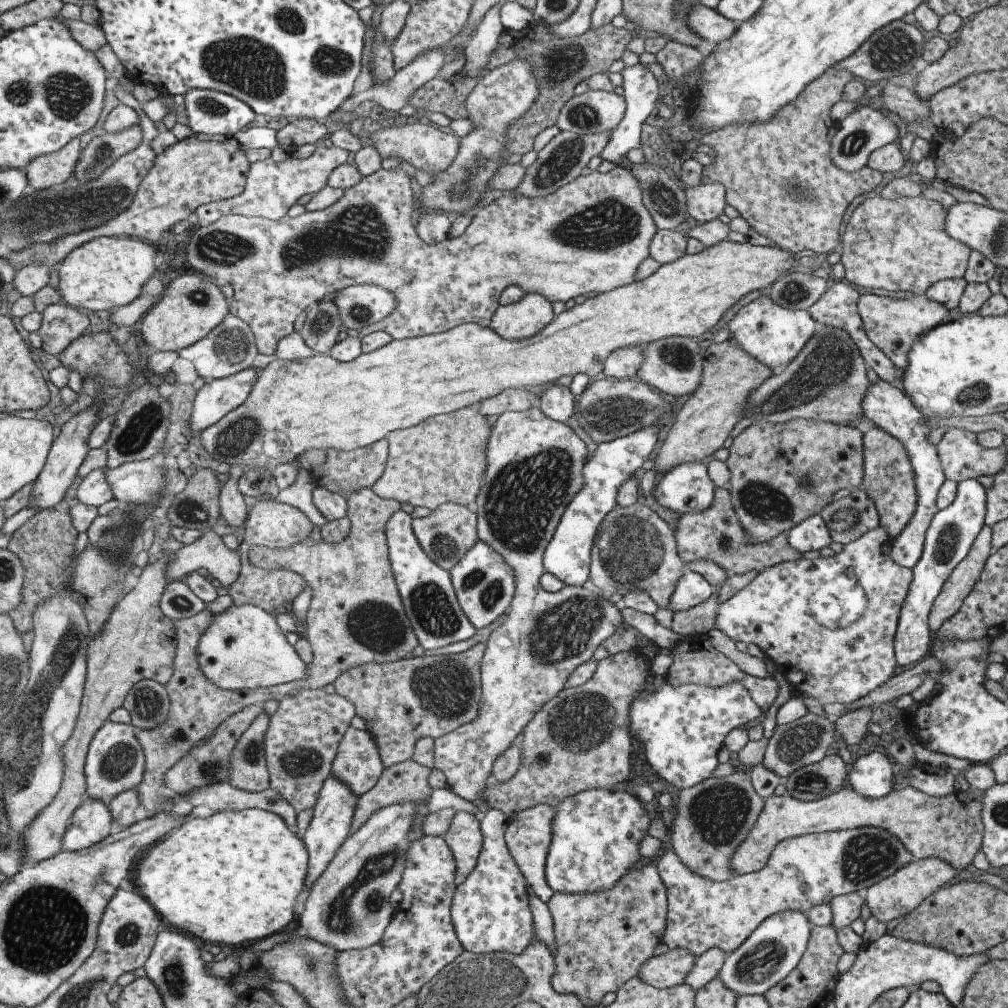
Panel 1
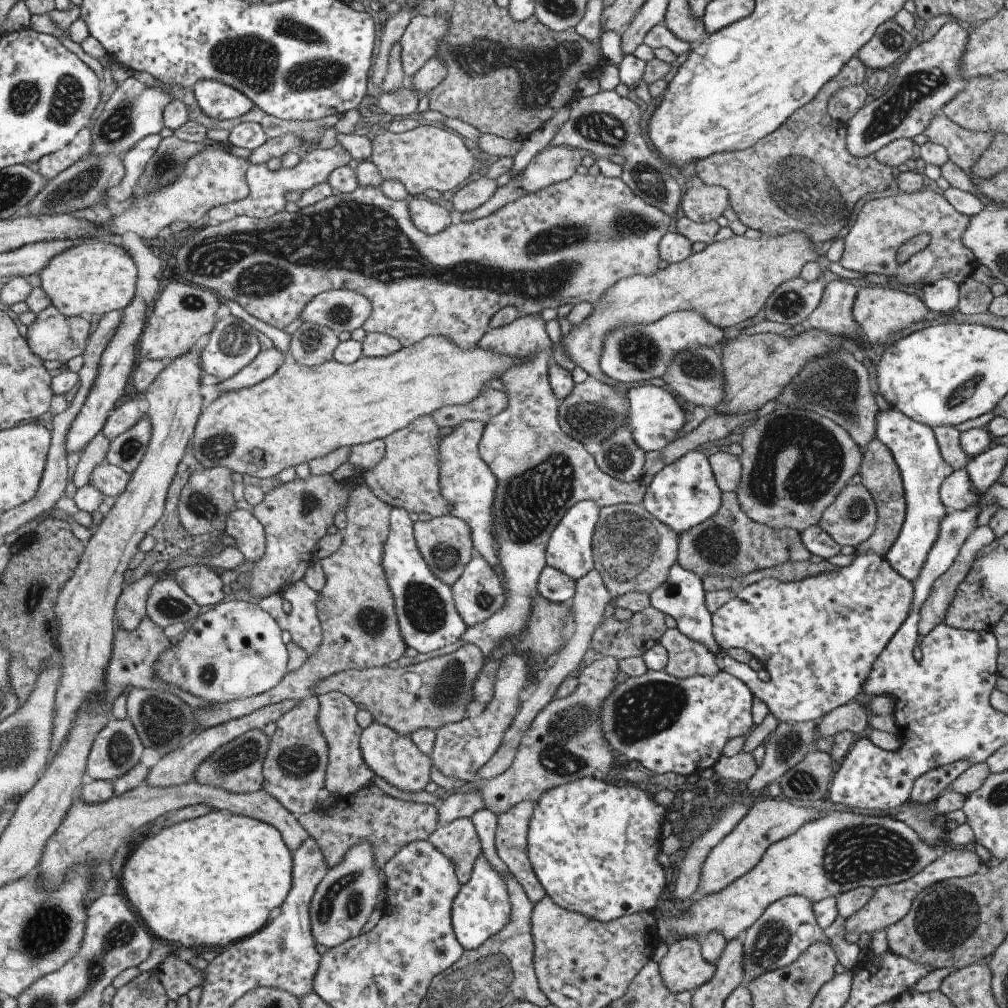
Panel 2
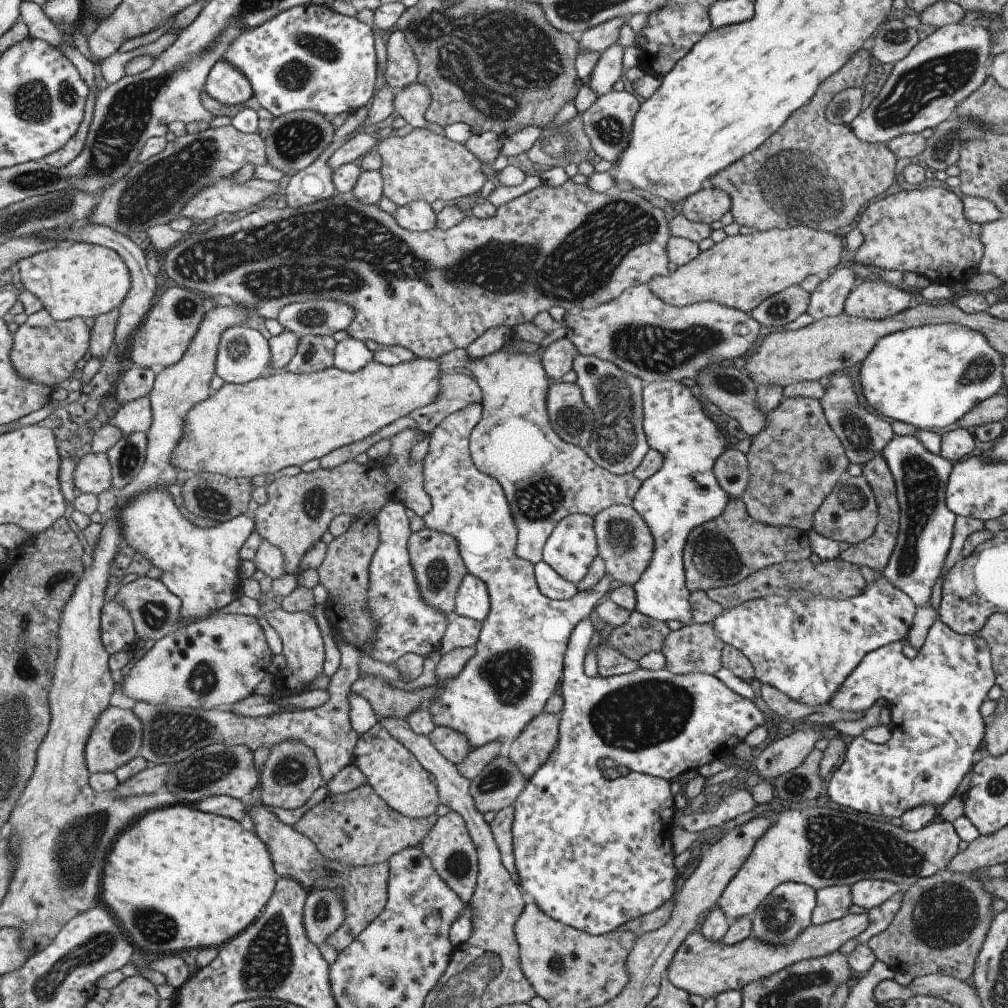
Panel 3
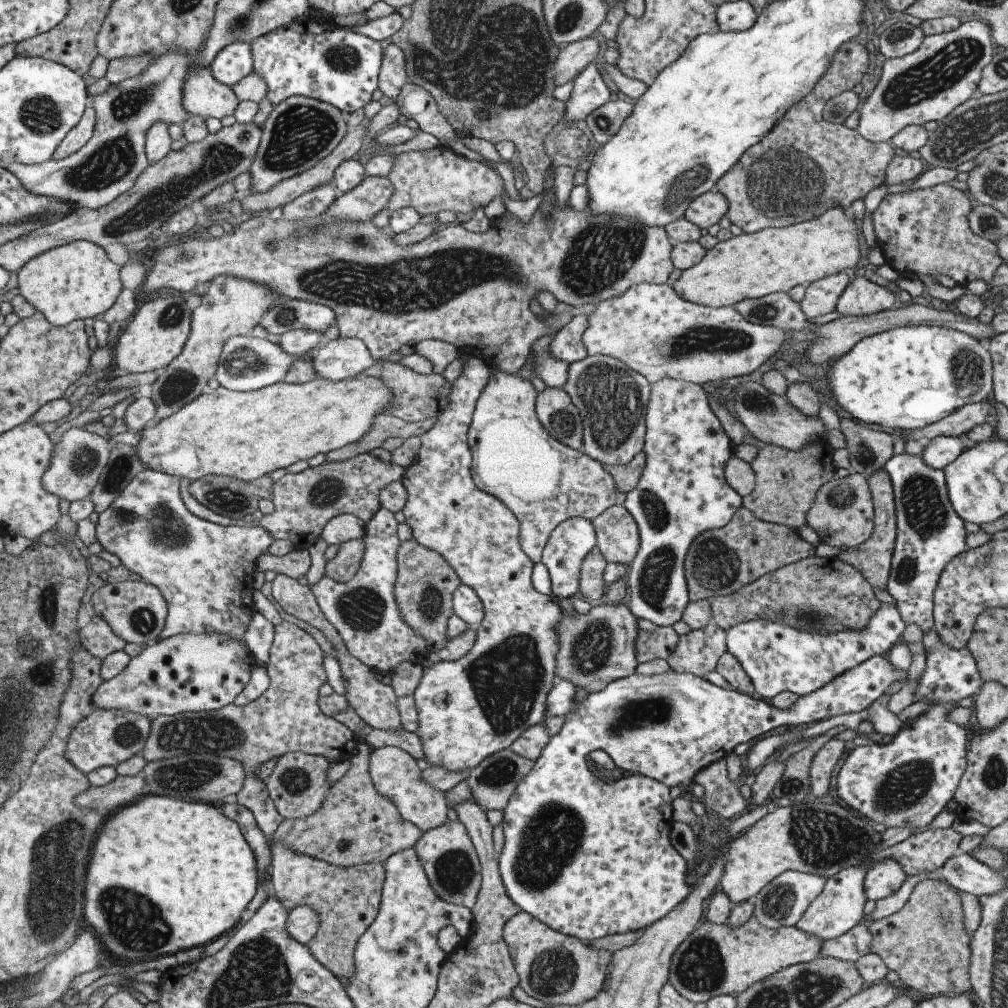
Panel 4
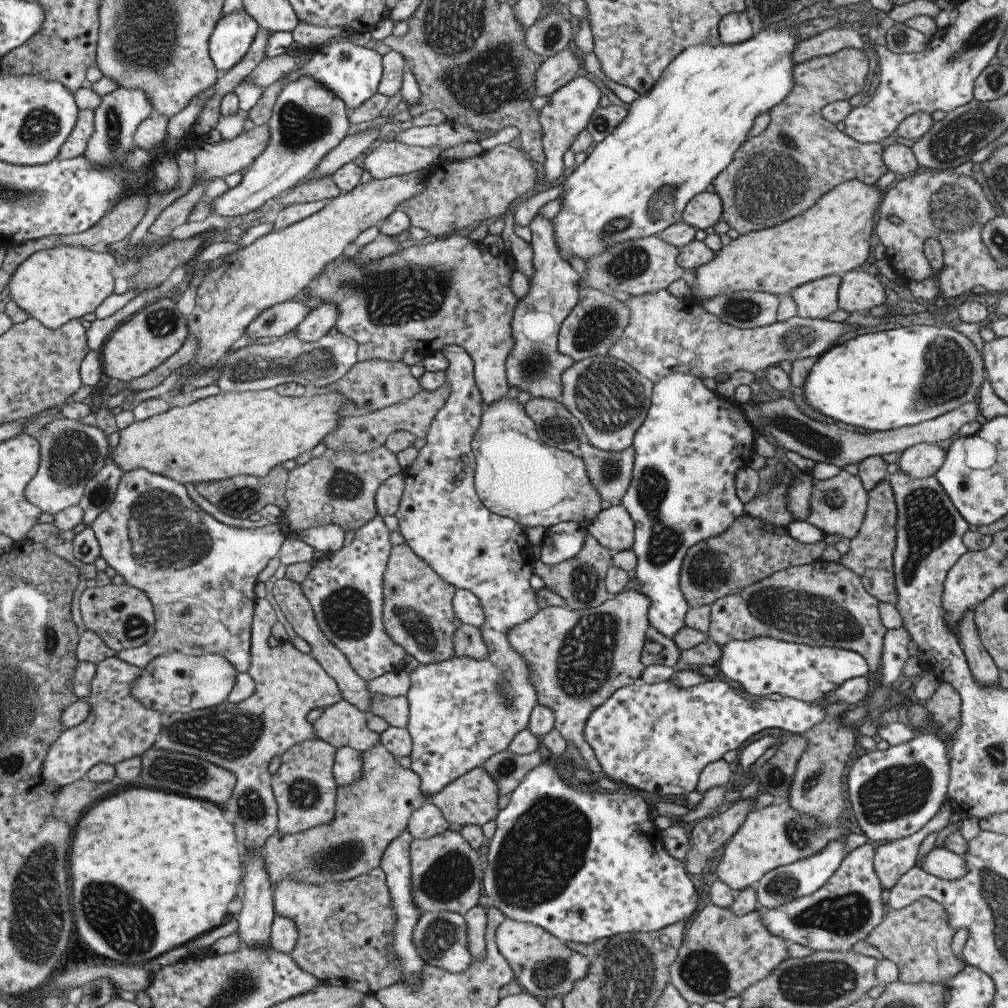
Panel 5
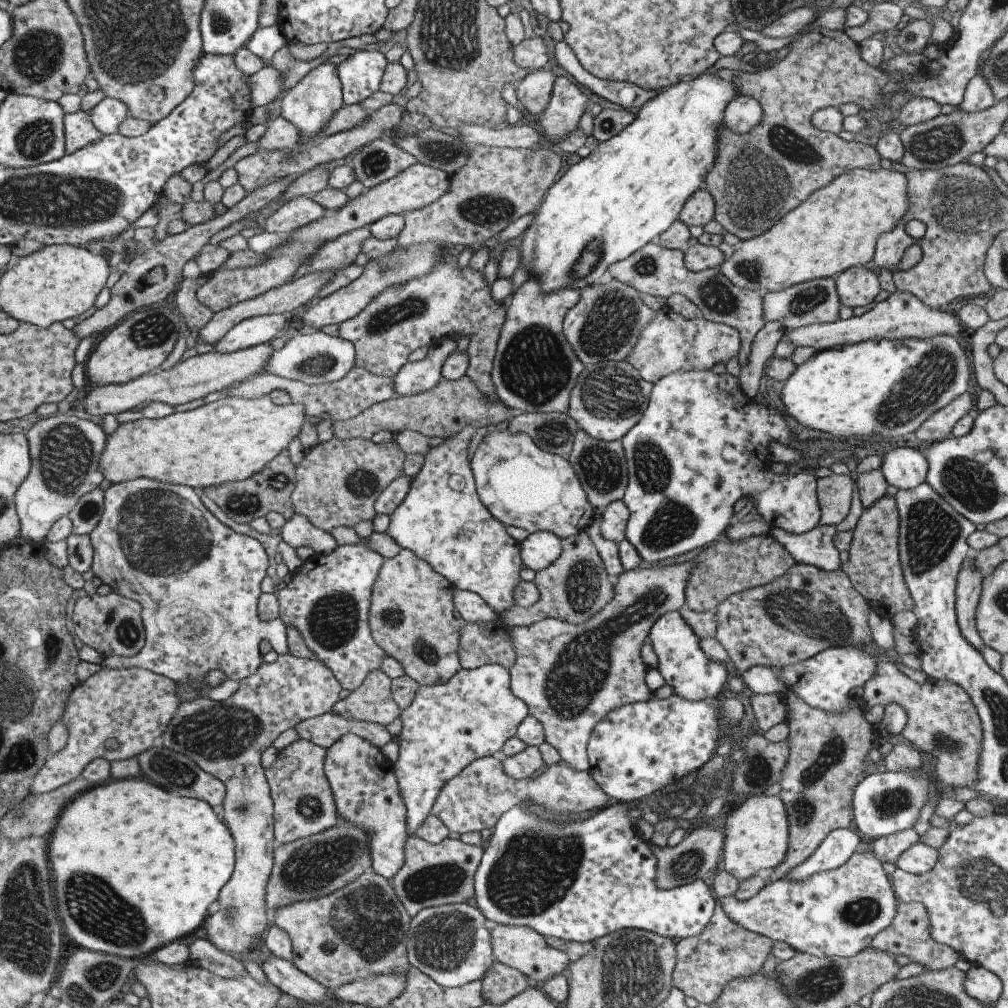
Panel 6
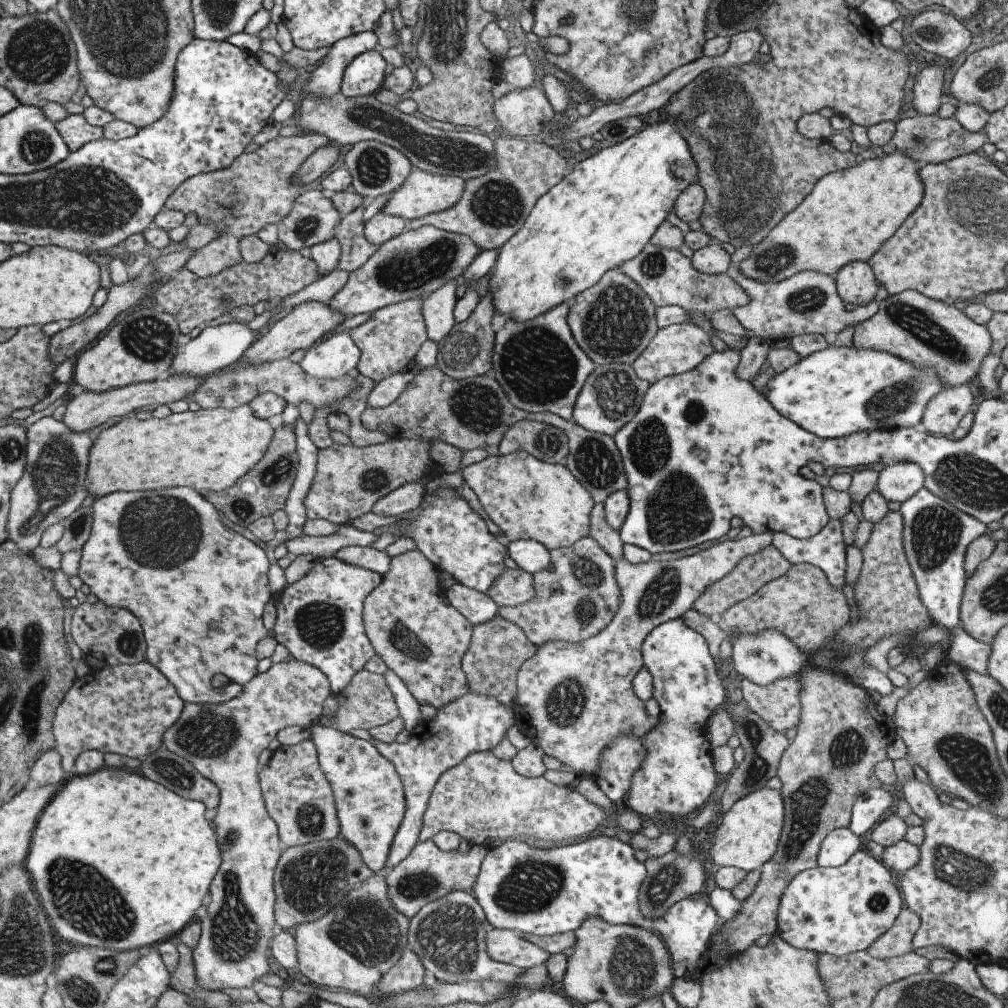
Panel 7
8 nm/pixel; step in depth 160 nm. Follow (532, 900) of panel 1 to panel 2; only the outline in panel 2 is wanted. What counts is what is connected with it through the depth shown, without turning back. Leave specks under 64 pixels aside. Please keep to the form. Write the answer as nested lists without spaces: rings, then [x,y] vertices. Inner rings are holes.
[[[489,809],[475,811],[470,816],[475,832],[480,840],[482,855],[487,862],[501,875],[511,875],[507,866],[499,860],[494,849],[494,834],[496,830],[496,816]]]

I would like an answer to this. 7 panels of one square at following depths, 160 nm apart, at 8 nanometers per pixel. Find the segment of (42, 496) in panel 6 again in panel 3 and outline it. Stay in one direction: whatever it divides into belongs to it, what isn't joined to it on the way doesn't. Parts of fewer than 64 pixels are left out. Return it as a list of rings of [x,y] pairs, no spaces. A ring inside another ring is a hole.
[[[89,451],[75,461],[72,480],[77,494],[96,496],[109,488],[110,464],[106,453]]]

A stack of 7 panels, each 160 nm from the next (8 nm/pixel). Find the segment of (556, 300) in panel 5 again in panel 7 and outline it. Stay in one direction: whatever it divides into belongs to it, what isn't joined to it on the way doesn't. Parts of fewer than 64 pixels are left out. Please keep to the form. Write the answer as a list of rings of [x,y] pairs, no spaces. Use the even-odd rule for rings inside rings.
[[[561,303],[546,313],[522,323],[507,319],[501,330],[494,334],[490,372],[515,408],[527,411],[530,414],[553,413],[563,420],[573,422],[574,400],[595,364],[585,356],[571,334],[566,321],[568,308],[569,303]]]

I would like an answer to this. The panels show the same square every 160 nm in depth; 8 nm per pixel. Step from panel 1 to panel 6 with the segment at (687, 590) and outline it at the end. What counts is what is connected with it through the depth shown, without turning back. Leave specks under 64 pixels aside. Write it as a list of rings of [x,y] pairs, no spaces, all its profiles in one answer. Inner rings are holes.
[[[711,369],[700,371],[677,371],[663,378],[657,382],[652,383],[645,410],[641,413],[637,424],[634,424],[618,441],[622,444],[622,453],[624,454],[624,461],[626,466],[627,482],[622,496],[622,503],[627,507],[628,519],[625,527],[625,539],[635,548],[637,554],[645,560],[645,562],[659,562],[665,558],[673,558],[679,556],[689,550],[701,548],[709,542],[717,539],[721,534],[725,534],[729,518],[732,515],[732,506],[739,498],[748,498],[753,500],[753,514],[759,516],[770,528],[778,528],[788,533],[796,535],[805,534],[812,528],[818,525],[820,519],[820,508],[818,500],[816,499],[816,479],[813,475],[808,473],[799,473],[796,477],[776,474],[769,471],[771,460],[768,453],[768,445],[770,441],[785,445],[789,448],[805,446],[804,441],[799,440],[800,434],[795,429],[791,428],[789,420],[782,414],[777,414],[773,408],[766,407],[761,403],[751,402],[751,399],[743,394],[743,391],[738,385],[738,378],[723,372],[715,374]],[[678,611],[661,615],[649,629],[647,642],[657,657],[655,670],[672,690],[672,695],[688,700],[702,701],[717,697],[725,687],[727,674],[720,662],[708,660],[699,647],[699,638],[681,618]]]

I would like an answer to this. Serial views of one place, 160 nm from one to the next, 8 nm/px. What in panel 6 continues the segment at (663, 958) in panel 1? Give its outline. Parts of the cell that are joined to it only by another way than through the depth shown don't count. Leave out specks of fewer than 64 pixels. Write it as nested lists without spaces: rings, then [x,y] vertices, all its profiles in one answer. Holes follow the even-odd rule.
[[[715,900],[713,914],[703,932],[675,941],[672,986],[679,989],[685,997],[694,998],[698,1003],[708,1006],[720,995],[725,983],[759,971],[771,946],[772,940],[749,932],[732,921]]]

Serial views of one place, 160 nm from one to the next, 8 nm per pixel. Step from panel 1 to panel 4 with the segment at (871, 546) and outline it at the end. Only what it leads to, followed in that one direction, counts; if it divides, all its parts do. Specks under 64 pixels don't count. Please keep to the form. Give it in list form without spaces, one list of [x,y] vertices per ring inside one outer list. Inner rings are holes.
[[[880,604],[878,610],[870,617],[863,629],[850,629],[849,631],[841,631],[830,635],[814,635],[809,632],[798,631],[794,627],[787,626],[782,621],[764,621],[759,618],[728,628],[725,631],[724,643],[726,652],[737,660],[743,672],[751,681],[757,697],[769,702],[770,698],[785,691],[797,696],[808,695],[833,680],[842,672],[865,662],[869,657],[883,656],[893,643],[900,640],[904,628],[905,624],[894,604],[891,606]]]

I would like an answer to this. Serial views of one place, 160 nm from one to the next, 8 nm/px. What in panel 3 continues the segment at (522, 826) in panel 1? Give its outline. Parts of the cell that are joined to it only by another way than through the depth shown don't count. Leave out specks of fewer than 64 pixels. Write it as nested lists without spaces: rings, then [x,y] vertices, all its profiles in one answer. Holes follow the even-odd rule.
[[[508,806],[498,810],[494,819],[488,824],[495,844],[497,845],[500,861],[505,870],[512,876],[512,881],[517,884],[514,856],[512,853],[511,825],[513,820],[513,807]]]

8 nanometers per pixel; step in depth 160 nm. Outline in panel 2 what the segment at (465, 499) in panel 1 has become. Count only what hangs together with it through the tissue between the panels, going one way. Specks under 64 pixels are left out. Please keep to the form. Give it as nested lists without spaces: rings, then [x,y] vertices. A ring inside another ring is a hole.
[[[421,415],[384,438],[383,458],[362,474],[373,496],[391,508],[401,507],[408,513],[427,513],[432,517],[448,514],[450,504],[438,491],[438,442],[443,438],[437,436],[439,428],[429,415]]]

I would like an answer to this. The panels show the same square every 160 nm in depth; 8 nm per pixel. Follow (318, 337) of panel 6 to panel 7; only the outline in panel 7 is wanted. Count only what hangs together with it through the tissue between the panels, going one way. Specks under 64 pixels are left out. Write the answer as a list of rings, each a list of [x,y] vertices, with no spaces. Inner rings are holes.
[[[347,331],[317,341],[304,352],[297,364],[311,380],[339,380],[352,374],[360,357],[360,350]]]

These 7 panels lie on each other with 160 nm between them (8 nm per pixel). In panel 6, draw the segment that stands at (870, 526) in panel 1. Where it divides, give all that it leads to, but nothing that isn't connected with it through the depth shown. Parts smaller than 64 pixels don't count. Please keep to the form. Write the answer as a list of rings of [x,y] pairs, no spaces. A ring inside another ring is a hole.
[[[833,474],[816,479],[816,499],[820,508],[819,525],[839,524],[849,512],[853,478]]]

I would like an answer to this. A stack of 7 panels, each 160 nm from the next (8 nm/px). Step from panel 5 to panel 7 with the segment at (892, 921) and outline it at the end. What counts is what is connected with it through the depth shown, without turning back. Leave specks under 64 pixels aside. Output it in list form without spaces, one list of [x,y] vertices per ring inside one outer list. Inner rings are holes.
[[[907,907],[897,913],[893,924],[865,951],[876,959],[898,957],[913,950],[912,938],[919,925],[919,917]]]

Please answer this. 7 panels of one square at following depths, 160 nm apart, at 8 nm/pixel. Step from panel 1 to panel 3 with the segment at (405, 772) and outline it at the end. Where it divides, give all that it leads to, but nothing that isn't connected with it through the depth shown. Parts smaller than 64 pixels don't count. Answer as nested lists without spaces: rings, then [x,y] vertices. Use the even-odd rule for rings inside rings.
[[[365,783],[346,793],[338,795],[327,794],[319,803],[309,808],[289,826],[305,838],[308,838],[315,845],[319,854],[326,859],[351,866],[361,866],[386,862],[390,856],[393,856],[393,854],[398,853],[400,850],[419,845],[435,820],[436,816],[431,816],[428,820],[413,820],[412,818],[399,815],[397,811],[389,808],[377,796],[377,793]]]

